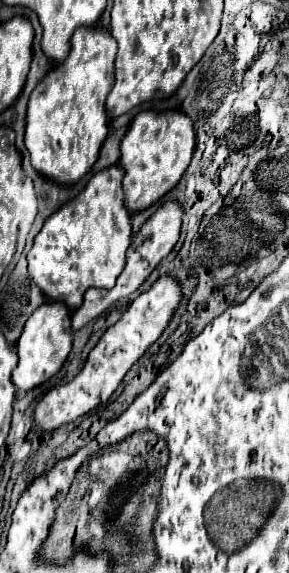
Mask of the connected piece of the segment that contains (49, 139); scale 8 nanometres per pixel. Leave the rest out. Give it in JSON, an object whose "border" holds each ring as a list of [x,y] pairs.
{"border":[[[77,28],[71,36],[71,52],[47,76],[37,84],[31,92],[29,108],[27,108],[27,130],[25,130],[25,146],[31,154],[31,166],[45,178],[55,180],[59,184],[75,184],[81,176],[89,172],[95,164],[99,148],[109,132],[109,116],[105,112],[105,98],[109,88],[113,86],[113,60],[117,52],[117,42],[109,32],[101,32],[97,28]]]}

